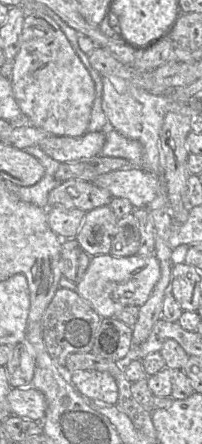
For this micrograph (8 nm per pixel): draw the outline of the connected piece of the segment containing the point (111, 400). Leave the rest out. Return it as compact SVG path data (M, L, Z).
M97 370L75 371L67 374L69 381L85 399L115 405L118 386L108 372Z

